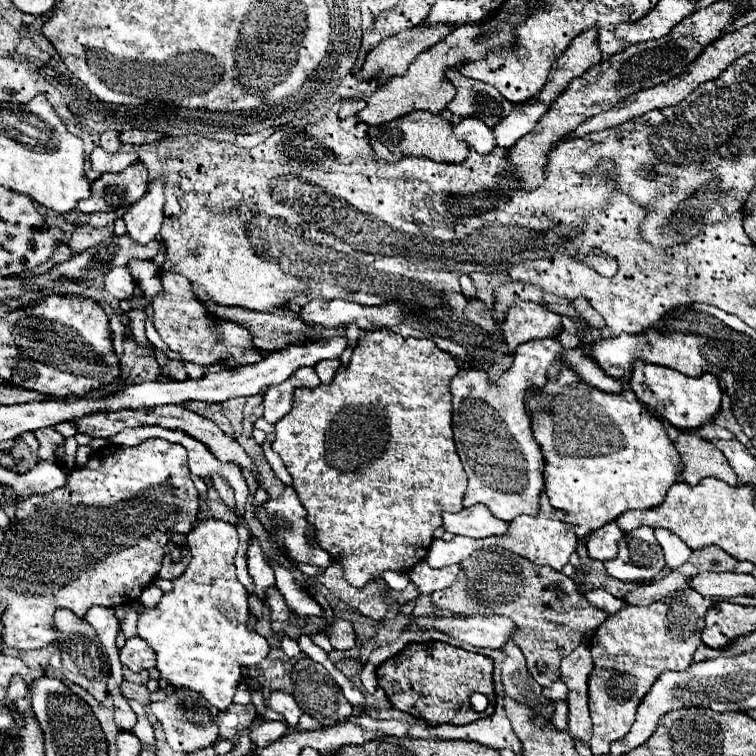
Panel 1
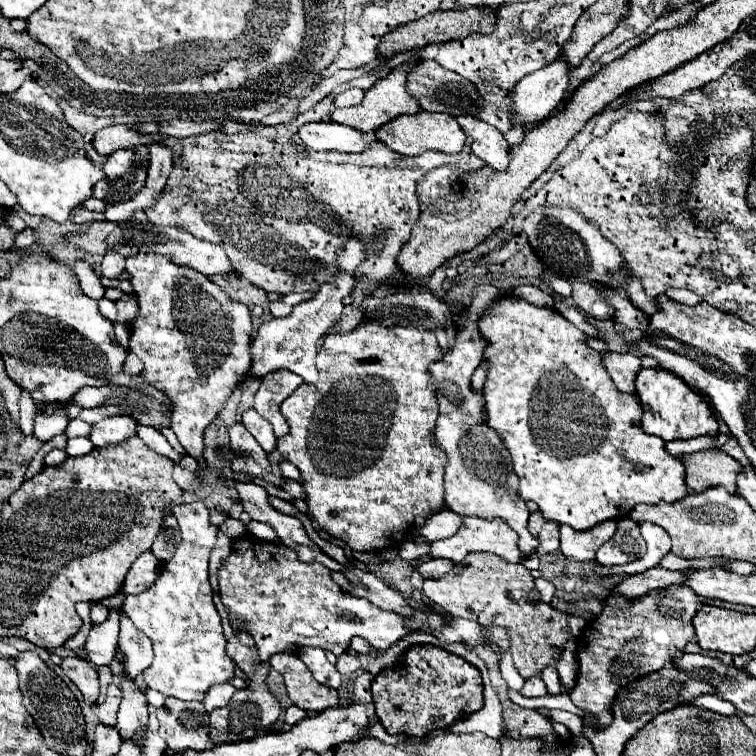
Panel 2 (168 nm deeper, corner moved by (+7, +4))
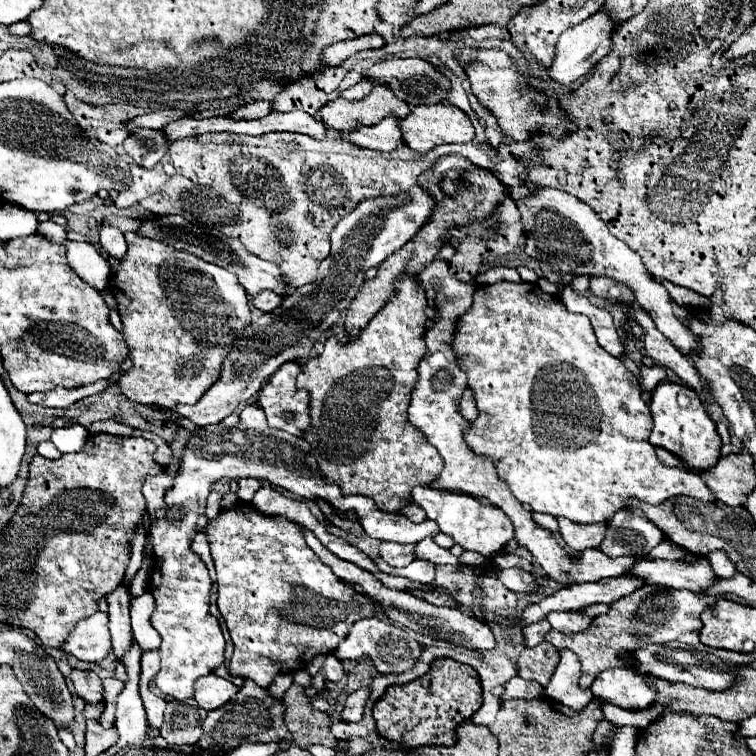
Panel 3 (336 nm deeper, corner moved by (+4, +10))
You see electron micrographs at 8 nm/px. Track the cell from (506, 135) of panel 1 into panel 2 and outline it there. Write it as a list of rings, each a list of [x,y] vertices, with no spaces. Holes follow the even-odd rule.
[[[558,56],[552,64],[544,66],[522,78],[514,88],[514,124],[536,124],[550,116],[550,112],[564,100],[570,86],[570,64],[566,56]]]

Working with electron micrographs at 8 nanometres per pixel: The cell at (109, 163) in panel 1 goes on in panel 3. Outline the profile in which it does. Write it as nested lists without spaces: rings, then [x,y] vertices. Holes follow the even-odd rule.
[[[155,110],[143,116],[137,116],[133,120],[129,120],[125,124],[125,130],[129,130],[131,134],[141,130],[141,128],[149,128],[149,130],[161,130],[167,122],[173,122],[175,118],[183,118],[187,112],[183,110]]]

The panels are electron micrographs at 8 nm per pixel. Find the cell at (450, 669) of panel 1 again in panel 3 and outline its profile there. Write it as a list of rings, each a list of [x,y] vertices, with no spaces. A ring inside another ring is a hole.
[[[437,658],[431,668],[421,678],[407,684],[393,684],[375,702],[373,718],[377,722],[377,732],[403,746],[423,746],[423,744],[447,744],[455,742],[455,728],[471,718],[483,702],[481,682],[477,672],[469,664],[459,664],[451,658]]]

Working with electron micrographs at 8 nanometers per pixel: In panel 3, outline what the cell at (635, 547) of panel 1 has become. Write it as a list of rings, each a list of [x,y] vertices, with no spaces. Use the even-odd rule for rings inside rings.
[[[623,508],[611,518],[607,538],[601,542],[599,550],[611,558],[617,556],[643,558],[663,540],[665,540],[663,532],[653,522],[631,514],[629,508]]]

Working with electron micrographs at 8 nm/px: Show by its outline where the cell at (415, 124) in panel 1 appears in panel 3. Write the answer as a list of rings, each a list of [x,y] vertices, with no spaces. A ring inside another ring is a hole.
[[[453,104],[415,106],[407,118],[399,120],[399,130],[401,130],[403,142],[417,152],[427,152],[433,146],[447,144],[447,142],[471,142],[475,136],[475,130],[473,130],[469,116]]]

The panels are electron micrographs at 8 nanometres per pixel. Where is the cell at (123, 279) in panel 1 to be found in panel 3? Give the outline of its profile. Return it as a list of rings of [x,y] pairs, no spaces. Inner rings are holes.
[[[101,226],[101,234],[99,234],[99,244],[103,246],[105,254],[111,258],[123,258],[123,254],[127,254],[127,242],[123,232],[119,232],[113,226]]]

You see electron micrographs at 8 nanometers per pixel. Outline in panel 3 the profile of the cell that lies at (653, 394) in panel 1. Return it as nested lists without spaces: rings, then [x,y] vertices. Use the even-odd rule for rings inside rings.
[[[659,382],[657,388],[651,392],[649,408],[653,414],[653,430],[651,430],[649,442],[653,446],[663,446],[679,454],[685,460],[687,470],[701,472],[711,468],[717,462],[721,454],[721,436],[693,388],[687,388],[675,382]],[[679,398],[687,398],[687,404],[681,404]]]

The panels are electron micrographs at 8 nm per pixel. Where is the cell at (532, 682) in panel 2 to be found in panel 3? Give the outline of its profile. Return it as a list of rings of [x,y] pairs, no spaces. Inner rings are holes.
[[[513,676],[505,684],[505,694],[501,698],[509,700],[509,698],[541,698],[541,696],[543,688],[535,680],[523,680],[521,676]]]

